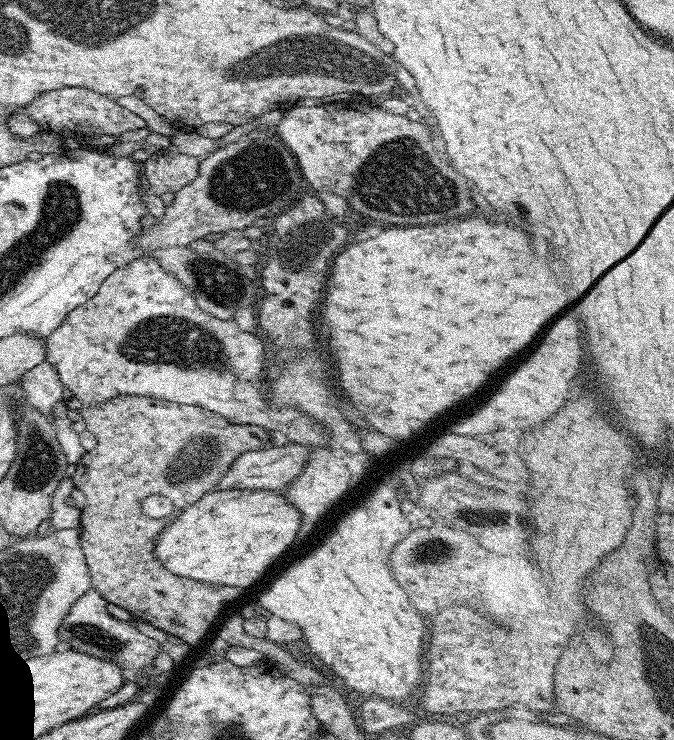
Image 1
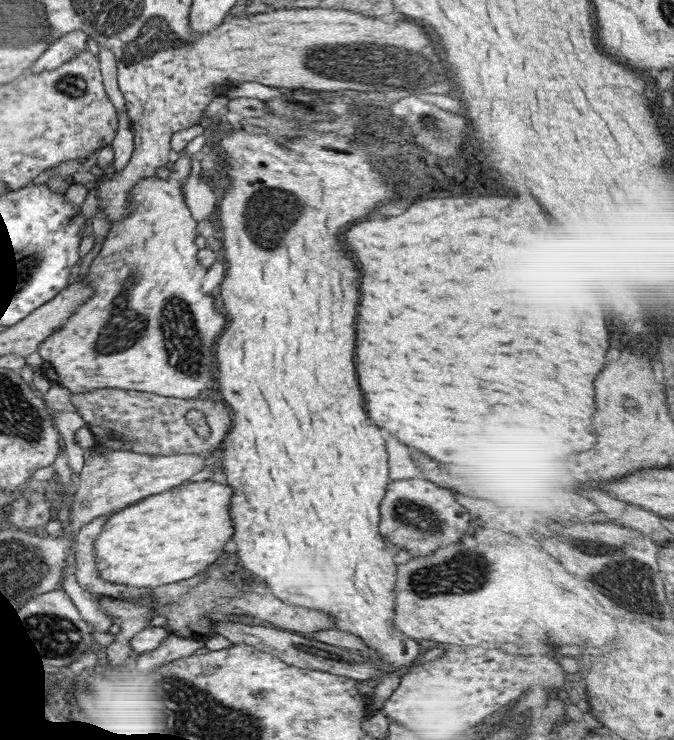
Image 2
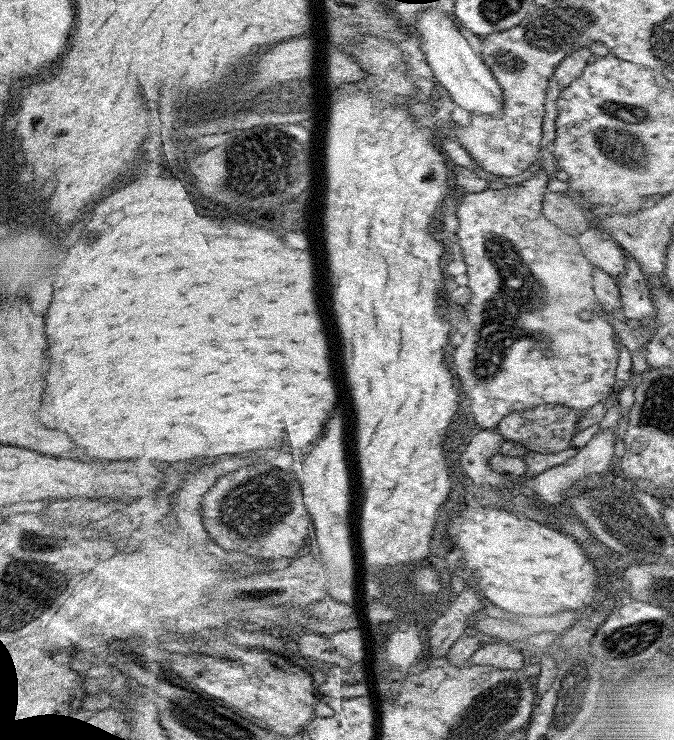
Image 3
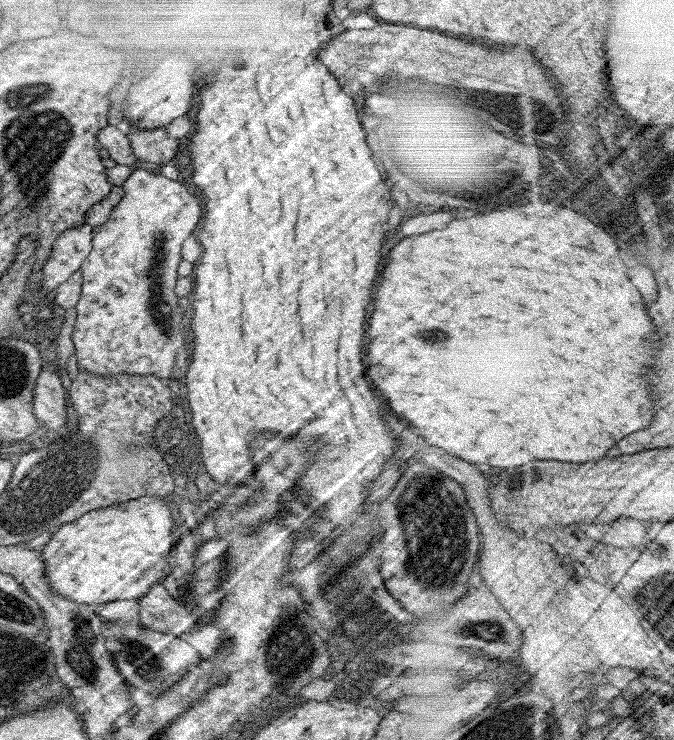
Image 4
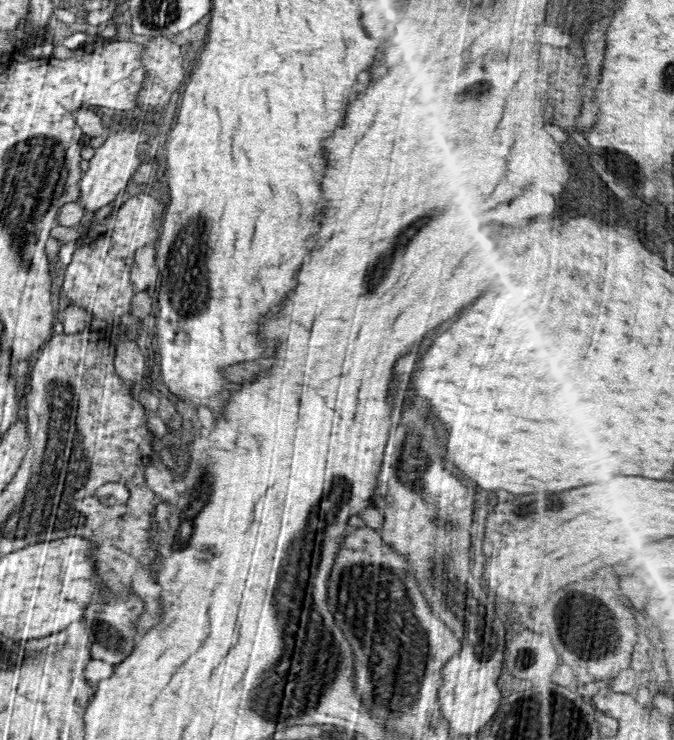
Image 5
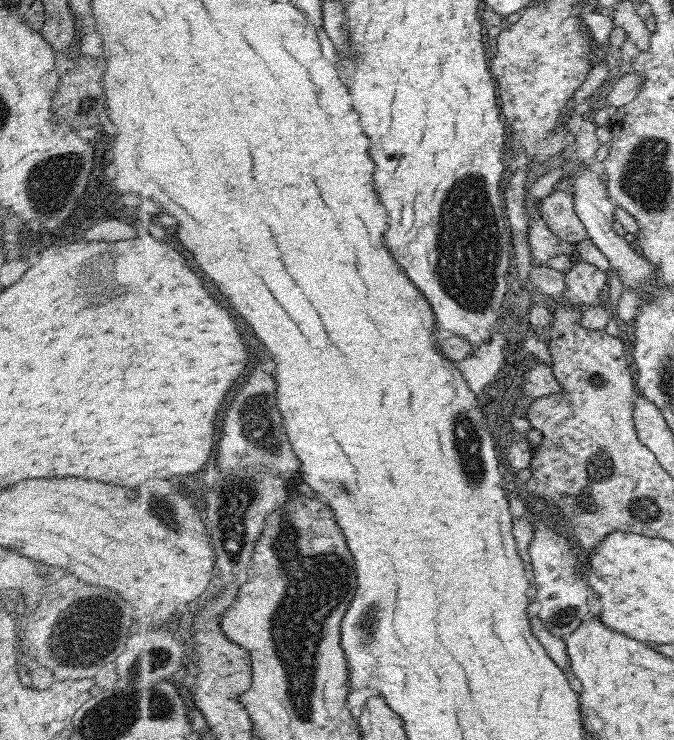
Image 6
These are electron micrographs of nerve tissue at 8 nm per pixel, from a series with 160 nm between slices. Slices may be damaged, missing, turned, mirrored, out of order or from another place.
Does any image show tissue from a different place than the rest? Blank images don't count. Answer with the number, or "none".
none

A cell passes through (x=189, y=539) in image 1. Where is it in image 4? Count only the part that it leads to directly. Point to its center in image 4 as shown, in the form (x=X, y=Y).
(x=110, y=555)

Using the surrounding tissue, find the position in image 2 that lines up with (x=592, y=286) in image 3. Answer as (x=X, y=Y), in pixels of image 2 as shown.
(x=74, y=282)

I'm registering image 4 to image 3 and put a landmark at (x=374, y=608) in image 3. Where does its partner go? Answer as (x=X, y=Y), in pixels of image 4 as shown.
(x=286, y=598)

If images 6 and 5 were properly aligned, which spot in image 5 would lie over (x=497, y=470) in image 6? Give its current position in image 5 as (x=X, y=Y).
(x=174, y=477)

